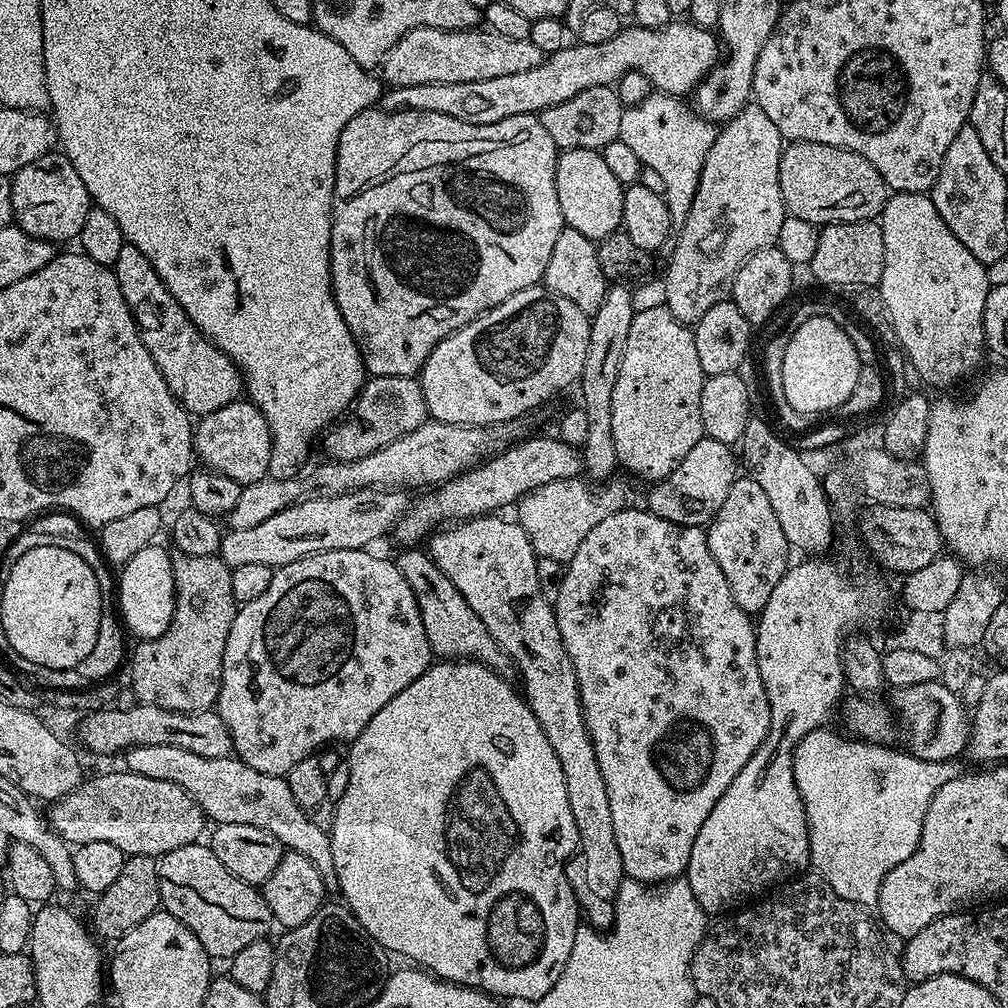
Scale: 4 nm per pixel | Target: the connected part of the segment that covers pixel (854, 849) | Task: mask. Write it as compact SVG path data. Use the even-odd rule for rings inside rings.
M827 727L815 728L810 734L806 734L802 739L800 739L799 744L796 745L795 752L792 753L792 769L794 770L794 778L796 779L796 785L798 786L798 790L800 791L800 797L802 798L802 802L804 803L804 813L806 814L806 818L808 819L808 845L810 846L810 850L812 851L812 855L810 857L810 864L813 869L819 875L824 877L826 883L828 883L829 888L834 889L838 895L842 898L846 898L850 902L854 902L855 904L863 906L865 909L872 910L875 909L876 903L878 902L878 890L880 889L880 883L884 881L886 878L886 874L890 874L890 870L894 870L894 866L898 866L902 862L906 862L906 858L910 858L910 854L914 854L914 850L920 844L920 834L922 830L922 822L924 821L926 810L934 794L936 793L937 788L941 788L946 784L946 782L950 782L954 778L958 778L962 775L962 768L959 768L956 765L957 761L955 759L950 760L923 760L922 758L918 758L917 756L913 756L911 752L907 750L901 750L899 752L896 748L888 748L892 746L885 746L880 742L865 742L860 738L851 738L852 740L843 740L840 736L835 736L834 733L828 732L829 729Z

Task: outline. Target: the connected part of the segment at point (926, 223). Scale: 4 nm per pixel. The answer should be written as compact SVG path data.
M892 192L888 201L884 204L884 211L878 217L878 223L884 239L884 269L882 270L878 291L883 310L886 313L886 319L896 332L896 344L902 349L911 371L913 368L926 383L933 384L936 388L948 388L951 384L966 379L979 366L980 359L986 356L984 307L986 306L986 298L990 287L990 279L988 280L989 269L982 262L978 262L978 258L974 258L974 254L970 254L970 250L966 250L966 246L962 246L962 242L958 242L958 238L954 238L954 234L948 229L946 222L942 222L931 195L923 192Z

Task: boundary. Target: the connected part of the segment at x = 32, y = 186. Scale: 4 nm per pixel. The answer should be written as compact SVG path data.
M63 151L48 152L38 158L38 162L18 170L10 183L15 227L39 240L75 241L79 237L88 217L90 197L82 178L78 178L78 170L74 170L70 158Z

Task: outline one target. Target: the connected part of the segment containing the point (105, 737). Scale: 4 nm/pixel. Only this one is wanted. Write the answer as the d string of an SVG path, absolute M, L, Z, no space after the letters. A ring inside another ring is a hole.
M133 703L133 708L113 706L85 715L84 744L92 752L100 756L122 754L127 748L134 746L178 746L182 750L190 750L194 754L202 754L202 758L218 758L227 756L233 751L232 736L228 732L226 722L215 710L207 712L171 712L153 704Z

